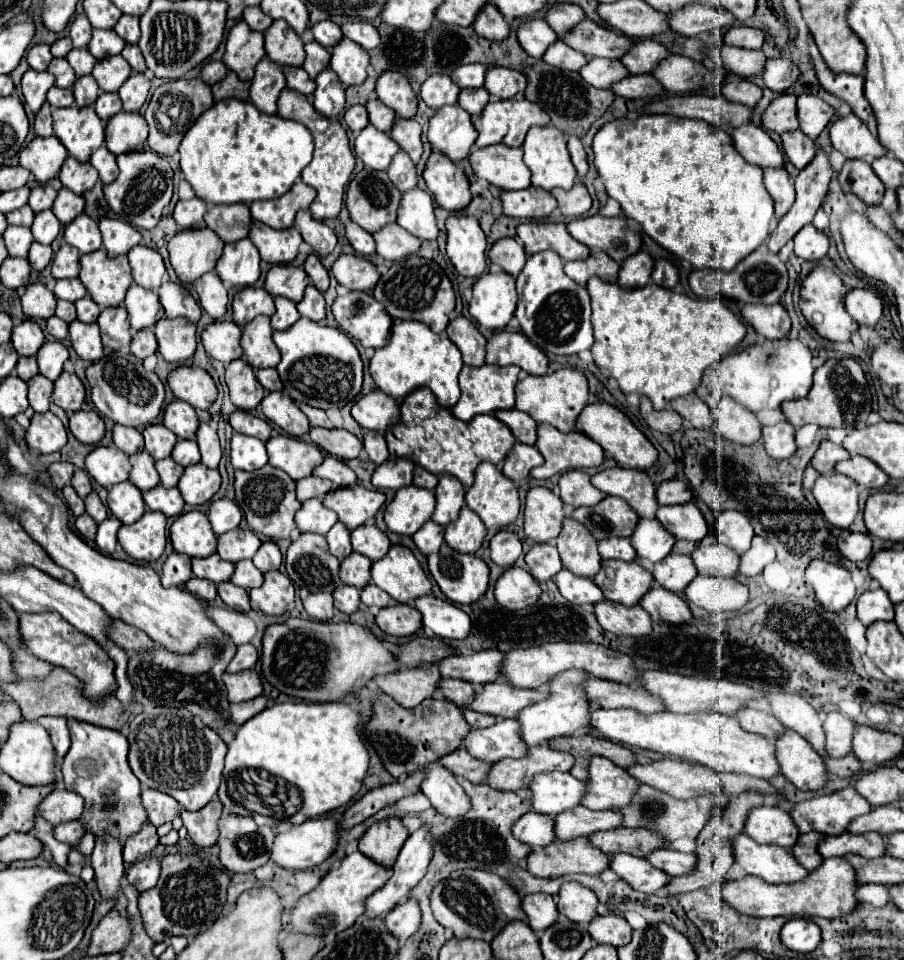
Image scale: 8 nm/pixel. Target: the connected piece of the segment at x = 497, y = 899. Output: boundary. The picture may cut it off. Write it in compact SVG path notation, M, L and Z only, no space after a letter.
M454 870L442 880L430 894L430 908L434 918L444 926L452 928L456 938L478 938L492 942L492 938L512 920L526 920L520 906L520 896L506 880L492 876L484 870Z

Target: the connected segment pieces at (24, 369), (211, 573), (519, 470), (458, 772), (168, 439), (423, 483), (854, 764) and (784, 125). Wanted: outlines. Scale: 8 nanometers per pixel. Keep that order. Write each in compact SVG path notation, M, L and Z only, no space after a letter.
M28 356L28 358L20 358L18 360L18 366L16 366L16 374L22 378L22 380L30 380L32 376L38 374L38 364L36 364L36 358Z
M212 554L208 558L192 558L192 572L196 578L206 578L214 584L220 584L230 580L234 564L222 560L218 554Z
M516 442L514 448L508 452L508 456L506 456L506 460L504 460L502 472L504 472L510 480L518 482L518 480L526 478L528 472L530 472L534 466L540 466L540 464L544 464L544 458L542 458L542 454L538 452L536 446L526 446L526 444L522 444L522 442Z
M458 748L456 752L442 756L440 764L444 768L448 768L454 776L464 776L466 780L470 780L474 784L482 784L490 770L490 764L472 758L464 748Z
M150 424L144 428L144 440L146 440L146 450L156 458L162 460L166 456L172 454L174 444L178 442L178 438L166 430L162 424Z
M416 466L416 470L414 470L414 486L434 490L436 484L438 484L438 478L434 474L426 472L426 468L422 468L422 466Z
M848 754L844 758L824 758L824 764L826 764L826 770L830 774L836 774L836 776L854 776L856 772L862 770L860 762L856 760L856 756Z
M782 94L776 100L768 104L768 108L762 112L762 128L772 130L776 134L796 130L798 118L796 118L796 96L794 94Z

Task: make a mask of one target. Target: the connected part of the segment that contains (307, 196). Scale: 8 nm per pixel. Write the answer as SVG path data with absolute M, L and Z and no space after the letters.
M296 182L284 196L274 198L274 200L262 200L262 202L252 202L250 212L254 220L260 220L268 224L270 228L284 230L294 224L294 216L298 210L304 210L312 204L316 198L316 192L312 186L306 186L304 182Z

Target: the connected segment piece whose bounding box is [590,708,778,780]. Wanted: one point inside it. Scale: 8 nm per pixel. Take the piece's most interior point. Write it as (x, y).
(719, 742)

